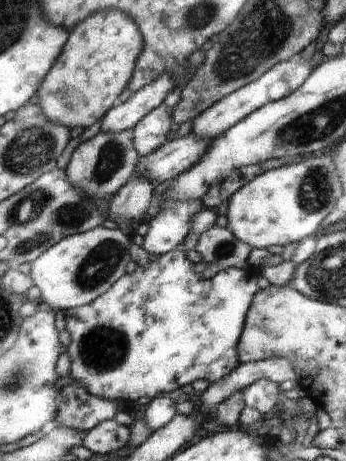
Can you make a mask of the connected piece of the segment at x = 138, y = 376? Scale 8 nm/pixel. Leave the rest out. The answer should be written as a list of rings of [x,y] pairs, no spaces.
[[[190,231],[183,245],[185,250],[172,250],[167,254],[158,256],[153,261],[143,260],[138,256],[137,268],[132,274],[124,274],[118,278],[104,294],[100,294],[96,300],[92,300],[90,304],[85,306],[70,308],[64,311],[66,314],[65,330],[70,334],[70,345],[66,348],[68,356],[70,356],[70,374],[76,382],[80,382],[87,392],[99,398],[106,398],[107,400],[131,400],[137,401],[139,398],[146,397],[155,399],[157,396],[164,394],[164,392],[172,392],[180,388],[189,389],[192,384],[199,379],[208,380],[210,383],[217,382],[224,376],[230,375],[240,364],[236,353],[238,340],[243,332],[245,319],[249,312],[252,300],[258,292],[257,286],[257,272],[251,269],[236,269],[235,267],[221,270],[214,276],[214,278],[205,279],[196,273],[194,264],[188,260],[188,250],[196,248],[199,234]]]

